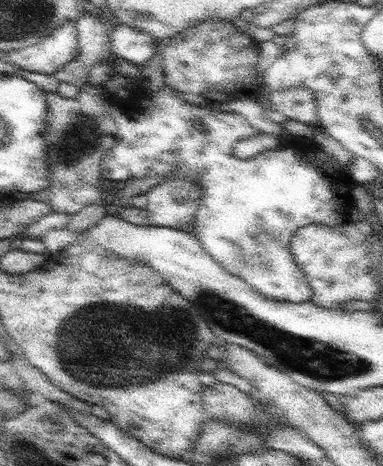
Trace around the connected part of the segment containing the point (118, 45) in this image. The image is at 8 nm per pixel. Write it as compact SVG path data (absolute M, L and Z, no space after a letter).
M118 23L110 30L112 52L136 65L142 65L157 54L157 40L151 33Z

